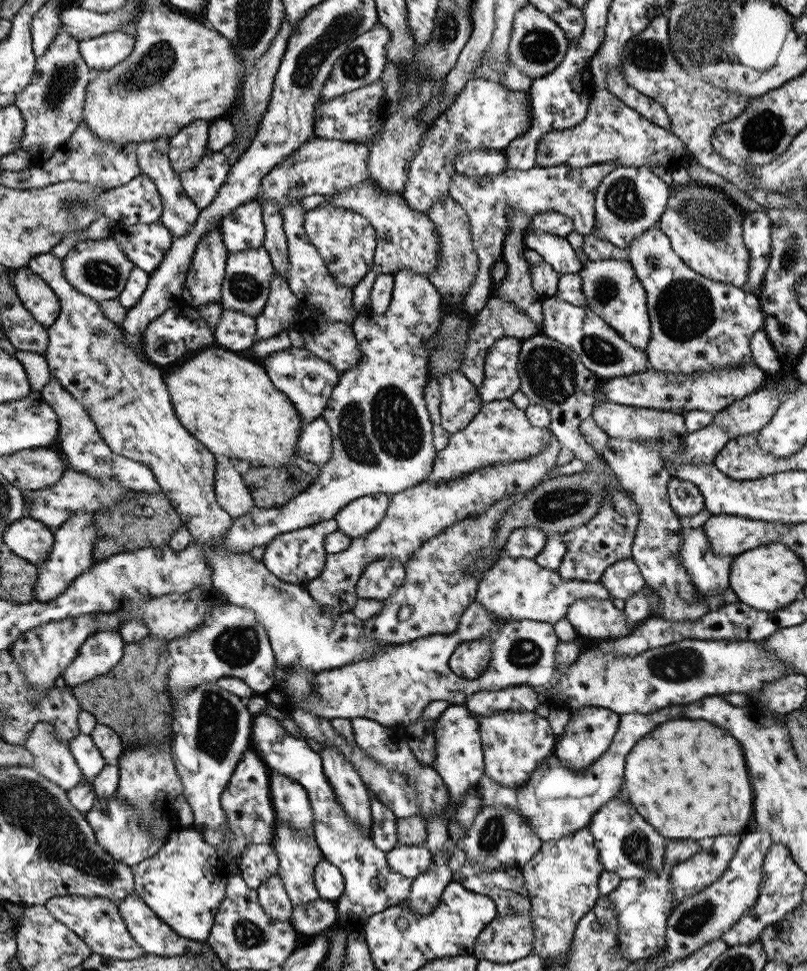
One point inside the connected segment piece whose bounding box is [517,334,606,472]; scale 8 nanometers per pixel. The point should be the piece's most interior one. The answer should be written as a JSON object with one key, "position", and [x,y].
{"position":[551,374]}

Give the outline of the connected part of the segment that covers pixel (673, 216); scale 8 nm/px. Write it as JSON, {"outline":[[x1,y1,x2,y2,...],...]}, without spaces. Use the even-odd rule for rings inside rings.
{"outline":[[703,184,672,187,666,210,660,217,660,229,670,239,674,253,698,275,710,280,733,284,741,289,748,279,748,249,743,240,743,216,736,210,735,202,720,189]]}

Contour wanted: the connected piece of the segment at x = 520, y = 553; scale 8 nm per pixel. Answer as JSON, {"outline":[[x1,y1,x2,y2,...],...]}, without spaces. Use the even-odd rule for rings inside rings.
{"outline":[[530,526,514,529,504,547,501,557,527,558,532,560,542,552,549,534,538,527]]}

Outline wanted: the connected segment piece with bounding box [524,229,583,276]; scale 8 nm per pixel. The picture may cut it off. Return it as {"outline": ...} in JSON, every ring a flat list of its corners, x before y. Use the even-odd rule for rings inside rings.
{"outline":[[527,230,524,236,526,248,535,250,542,259,560,276,578,273,583,268,583,261,576,250,565,240,548,232]]}

